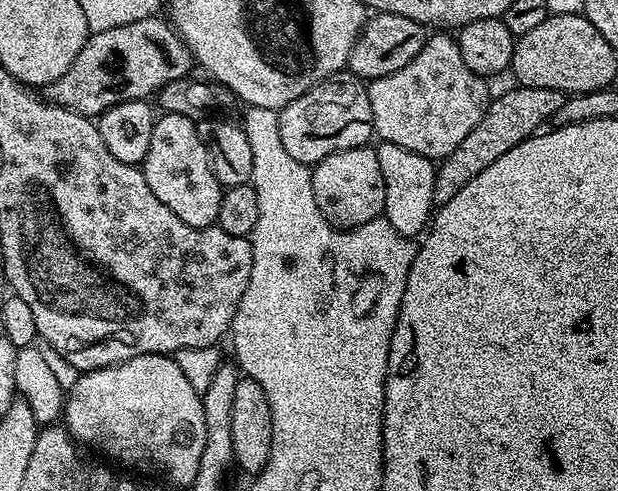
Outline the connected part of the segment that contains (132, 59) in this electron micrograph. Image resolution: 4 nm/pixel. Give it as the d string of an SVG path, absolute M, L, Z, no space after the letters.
M162 16L145 18L136 20L136 24L108 28L108 32L87 38L84 48L80 48L80 56L72 60L72 68L68 68L60 80L44 88L44 97L47 102L94 120L116 104L146 100L157 95L164 84L186 78L190 66L190 50L169 21Z

